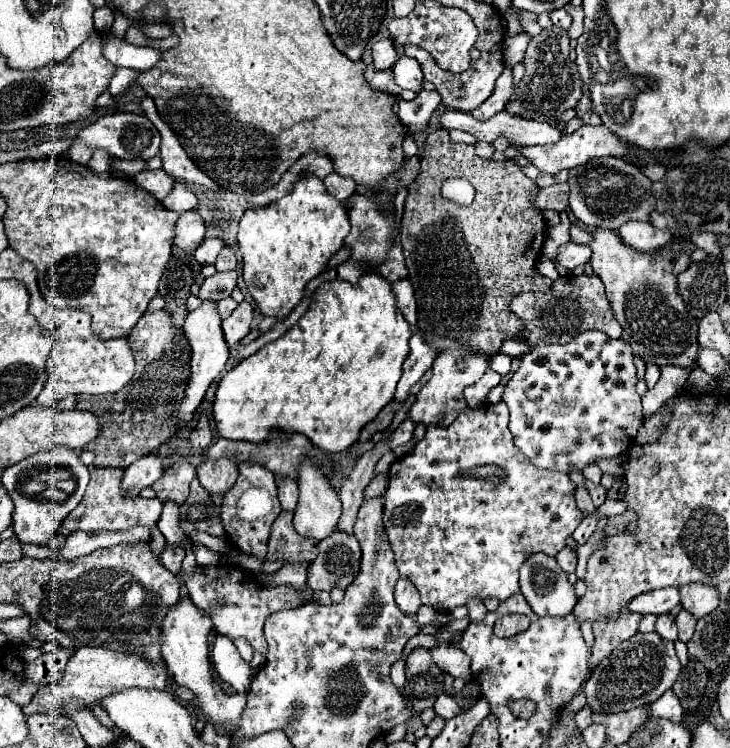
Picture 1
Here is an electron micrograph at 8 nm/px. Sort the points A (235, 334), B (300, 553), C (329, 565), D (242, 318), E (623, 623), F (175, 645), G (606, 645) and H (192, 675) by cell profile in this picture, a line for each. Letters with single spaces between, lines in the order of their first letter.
A D
B
C
E G
F H

